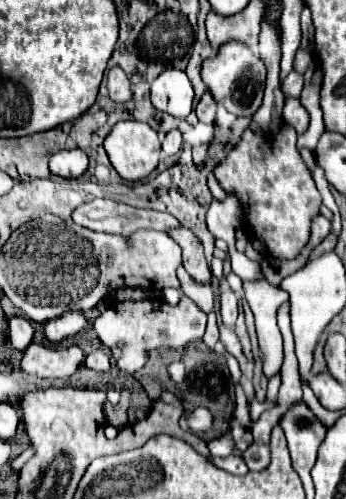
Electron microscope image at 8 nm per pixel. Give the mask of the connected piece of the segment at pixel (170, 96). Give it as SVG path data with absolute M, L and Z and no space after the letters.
M177 69L163 71L151 83L151 103L155 109L163 113L185 119L191 113L193 103L193 87L185 71Z

